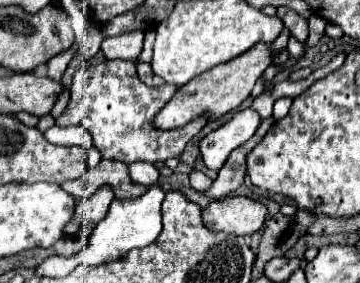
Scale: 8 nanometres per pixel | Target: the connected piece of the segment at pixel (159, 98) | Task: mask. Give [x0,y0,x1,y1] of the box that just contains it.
[56,60,206,164]

